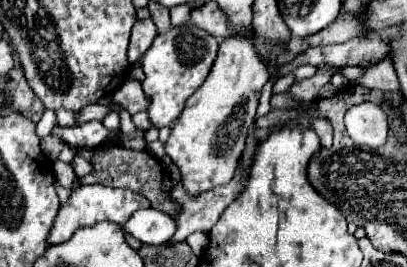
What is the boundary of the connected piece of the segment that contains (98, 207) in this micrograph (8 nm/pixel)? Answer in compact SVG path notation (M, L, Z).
M83 185L71 193L65 205L61 205L57 213L57 221L53 223L53 229L49 233L49 245L63 243L71 239L77 229L87 227L87 225L97 225L101 221L113 221L113 223L123 225L125 221L129 221L129 217L137 209L147 209L147 207L149 207L149 201L141 197L139 193L133 193L131 189L115 189L115 187L105 187L105 185Z

